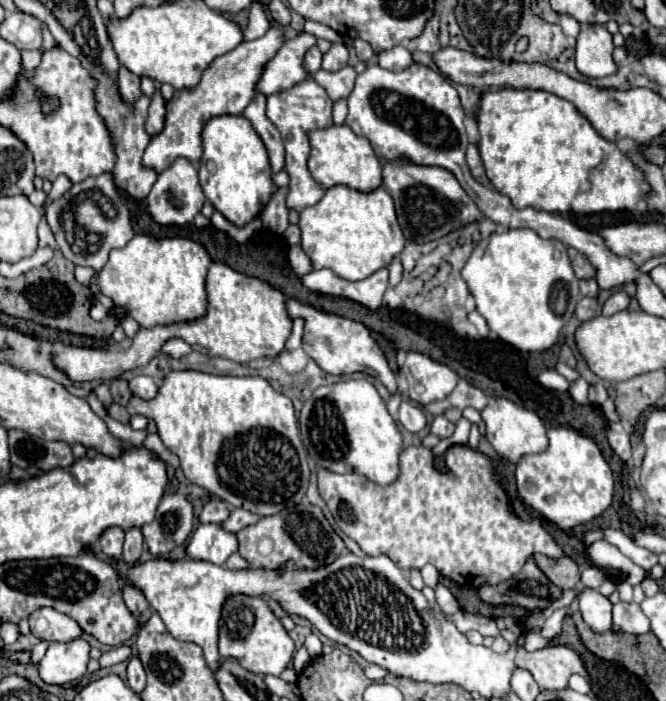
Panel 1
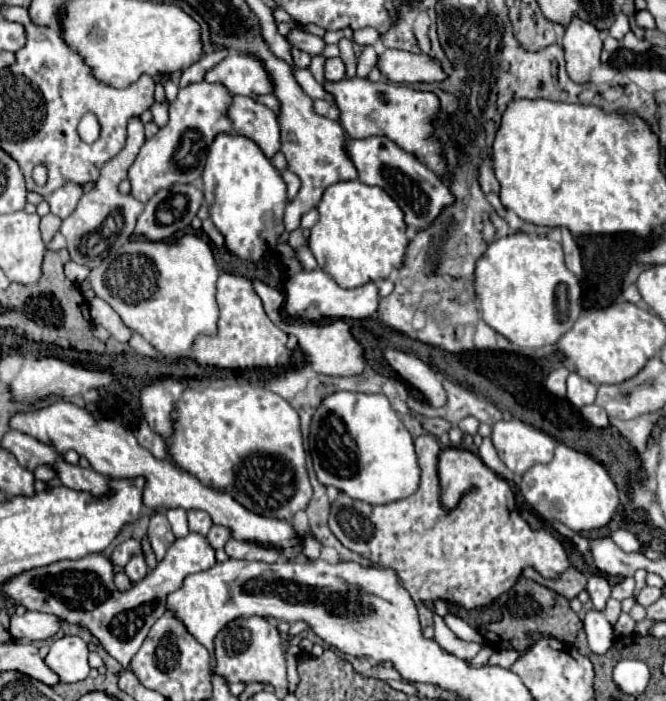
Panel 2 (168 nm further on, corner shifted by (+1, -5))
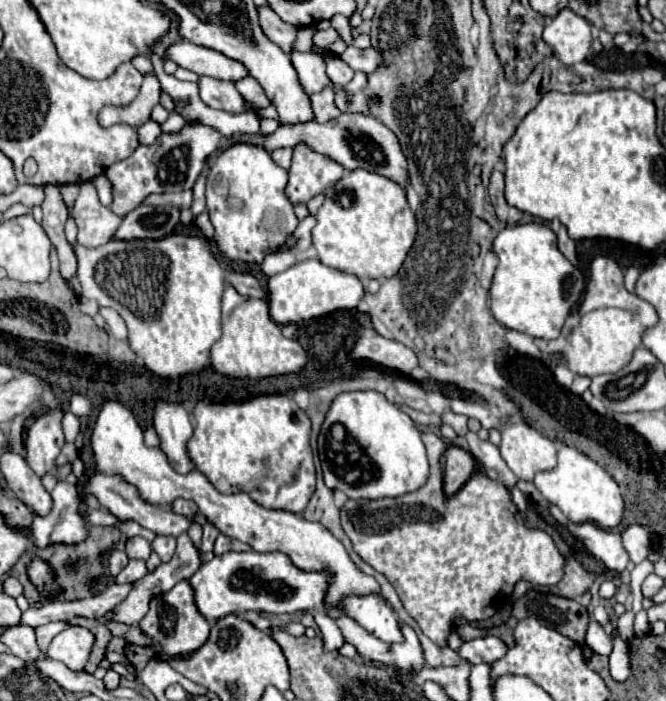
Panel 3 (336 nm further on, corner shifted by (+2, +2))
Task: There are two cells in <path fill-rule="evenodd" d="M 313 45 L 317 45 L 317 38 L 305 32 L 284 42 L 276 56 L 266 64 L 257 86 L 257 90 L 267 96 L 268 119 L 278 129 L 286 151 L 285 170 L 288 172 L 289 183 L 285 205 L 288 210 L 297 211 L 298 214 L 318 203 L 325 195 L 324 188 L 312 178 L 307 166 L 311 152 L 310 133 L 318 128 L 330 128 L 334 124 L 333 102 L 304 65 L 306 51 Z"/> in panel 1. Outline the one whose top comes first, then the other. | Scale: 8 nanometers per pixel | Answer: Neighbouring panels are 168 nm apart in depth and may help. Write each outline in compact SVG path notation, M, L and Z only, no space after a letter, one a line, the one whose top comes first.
M305 32L284 42L276 56L266 64L257 90L266 96L273 95L310 78L304 60L306 51L313 45L317 45L317 38Z
M311 76L290 89L267 95L266 113L268 119L278 129L286 151L285 170L288 172L289 183L285 205L288 210L297 211L300 214L303 209L312 207L325 195L324 188L312 178L307 160L310 159L311 152L311 131L316 131L318 128L330 128L334 124L333 102Z

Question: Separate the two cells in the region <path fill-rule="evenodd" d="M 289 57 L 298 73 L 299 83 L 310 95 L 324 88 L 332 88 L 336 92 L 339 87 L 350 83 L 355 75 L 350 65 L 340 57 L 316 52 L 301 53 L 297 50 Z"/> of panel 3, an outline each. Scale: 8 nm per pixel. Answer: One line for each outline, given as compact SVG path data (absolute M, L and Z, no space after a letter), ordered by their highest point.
M294 50L289 57L298 73L299 83L303 85L308 94L319 93L324 88L332 88L335 92L338 90L339 86L333 83L326 73L322 53L301 53Z
M324 55L324 59L326 73L333 83L341 87L352 81L355 72L346 61L343 61L340 57L330 55Z

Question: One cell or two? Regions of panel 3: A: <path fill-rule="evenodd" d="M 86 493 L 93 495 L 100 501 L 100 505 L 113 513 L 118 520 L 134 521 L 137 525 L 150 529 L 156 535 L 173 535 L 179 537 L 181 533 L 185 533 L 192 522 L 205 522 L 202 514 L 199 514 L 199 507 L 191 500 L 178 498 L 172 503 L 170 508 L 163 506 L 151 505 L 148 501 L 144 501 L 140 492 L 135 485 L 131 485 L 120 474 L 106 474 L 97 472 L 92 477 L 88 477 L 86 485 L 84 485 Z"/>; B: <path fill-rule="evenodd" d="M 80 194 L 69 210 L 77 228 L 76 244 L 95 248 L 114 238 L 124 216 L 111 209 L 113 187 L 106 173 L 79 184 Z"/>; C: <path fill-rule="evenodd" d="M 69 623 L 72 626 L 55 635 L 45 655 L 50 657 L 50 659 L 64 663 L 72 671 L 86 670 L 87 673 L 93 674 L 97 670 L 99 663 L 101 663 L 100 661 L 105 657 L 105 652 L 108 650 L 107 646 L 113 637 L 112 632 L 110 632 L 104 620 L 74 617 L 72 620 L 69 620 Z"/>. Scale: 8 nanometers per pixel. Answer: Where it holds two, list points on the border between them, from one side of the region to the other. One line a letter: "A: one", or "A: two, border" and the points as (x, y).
A: two, border (168, 508), (188, 518), (199, 515)
B: two, border (91, 181), (98, 199), (103, 204), (110, 206)
C: two, border (72, 625), (84, 626), (93, 636), (93, 643), (84, 666), (85, 669)

